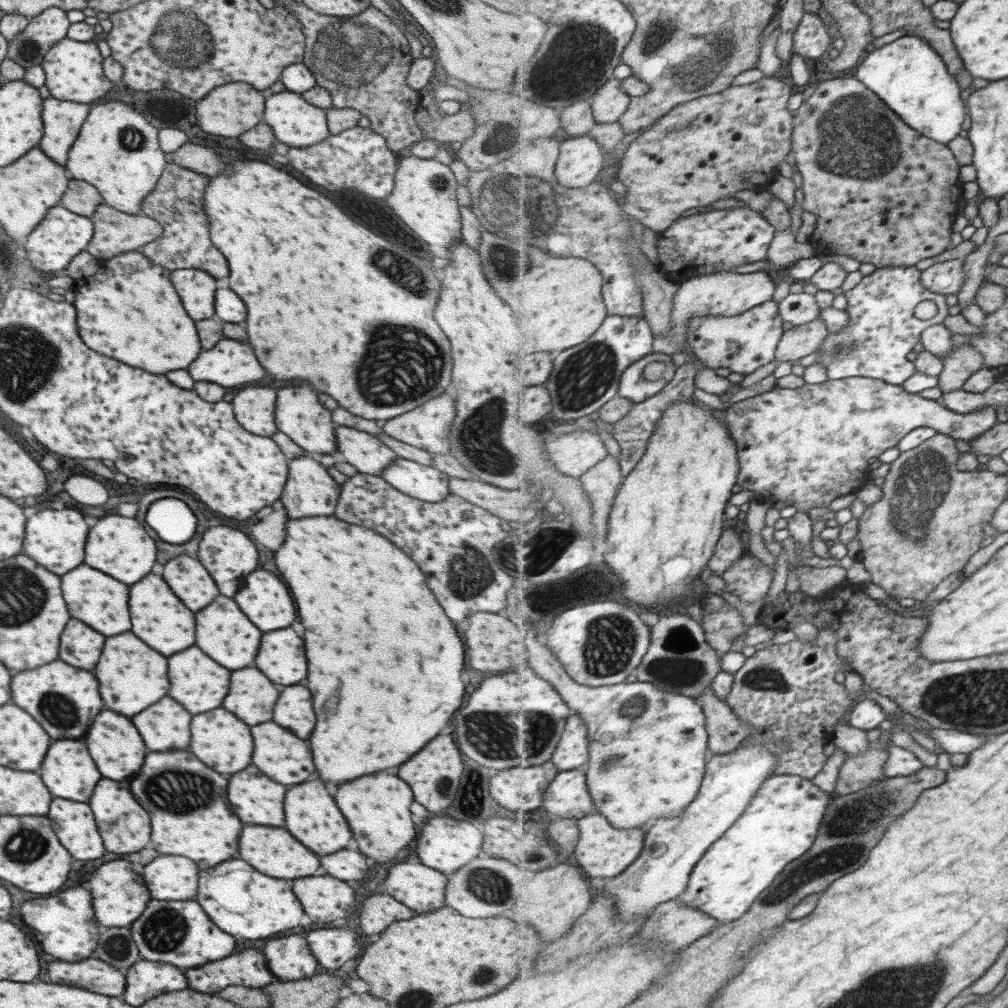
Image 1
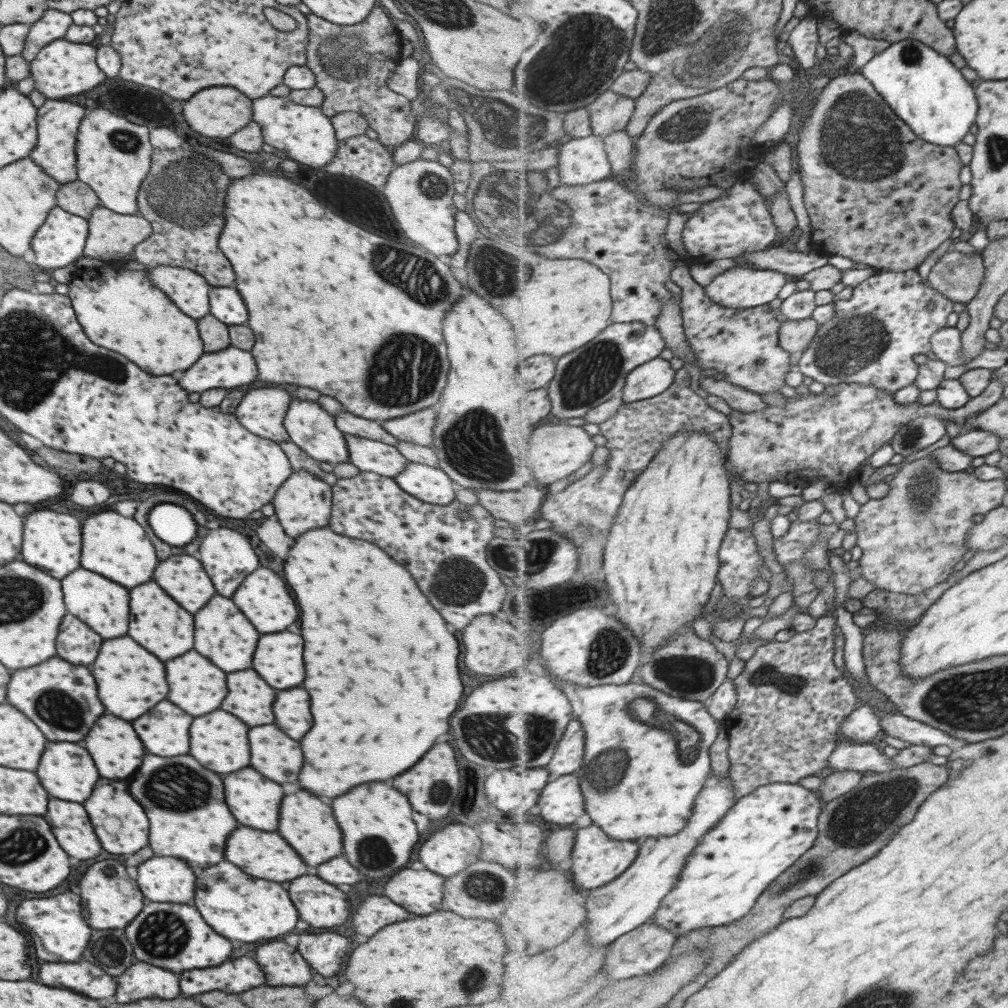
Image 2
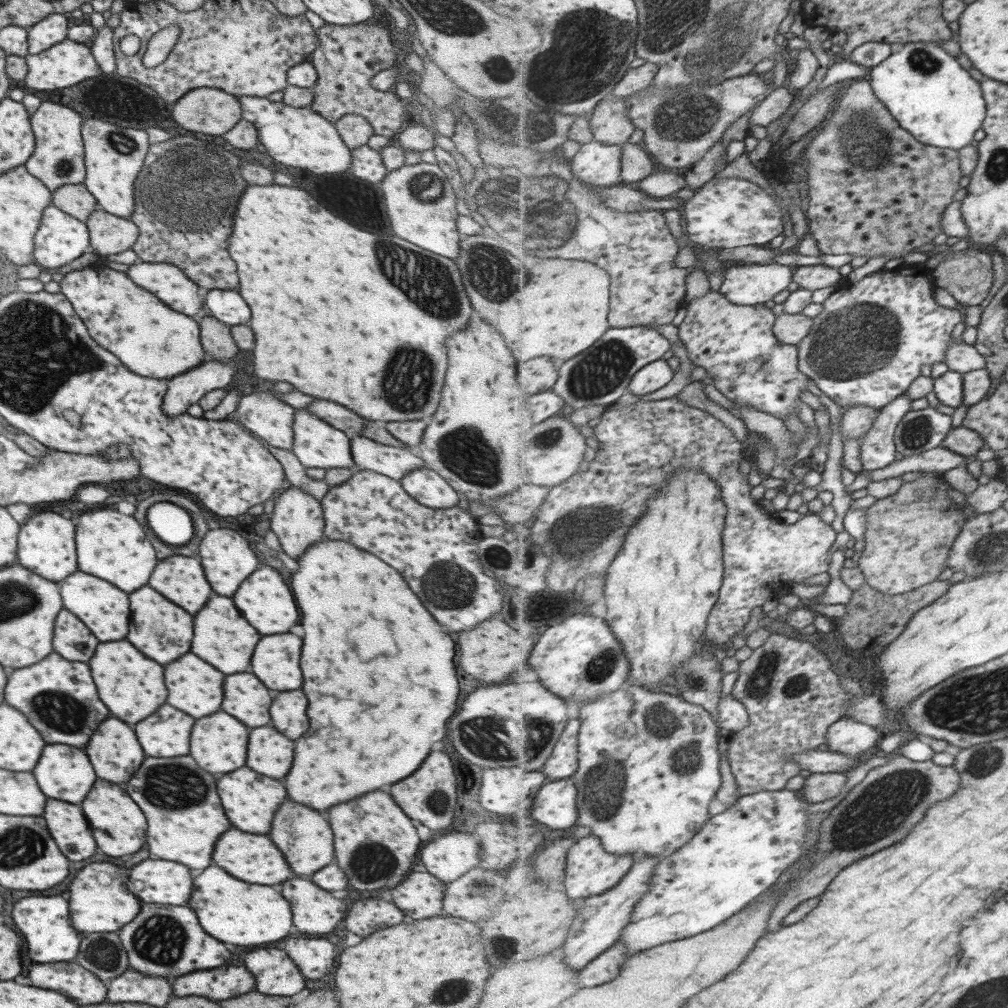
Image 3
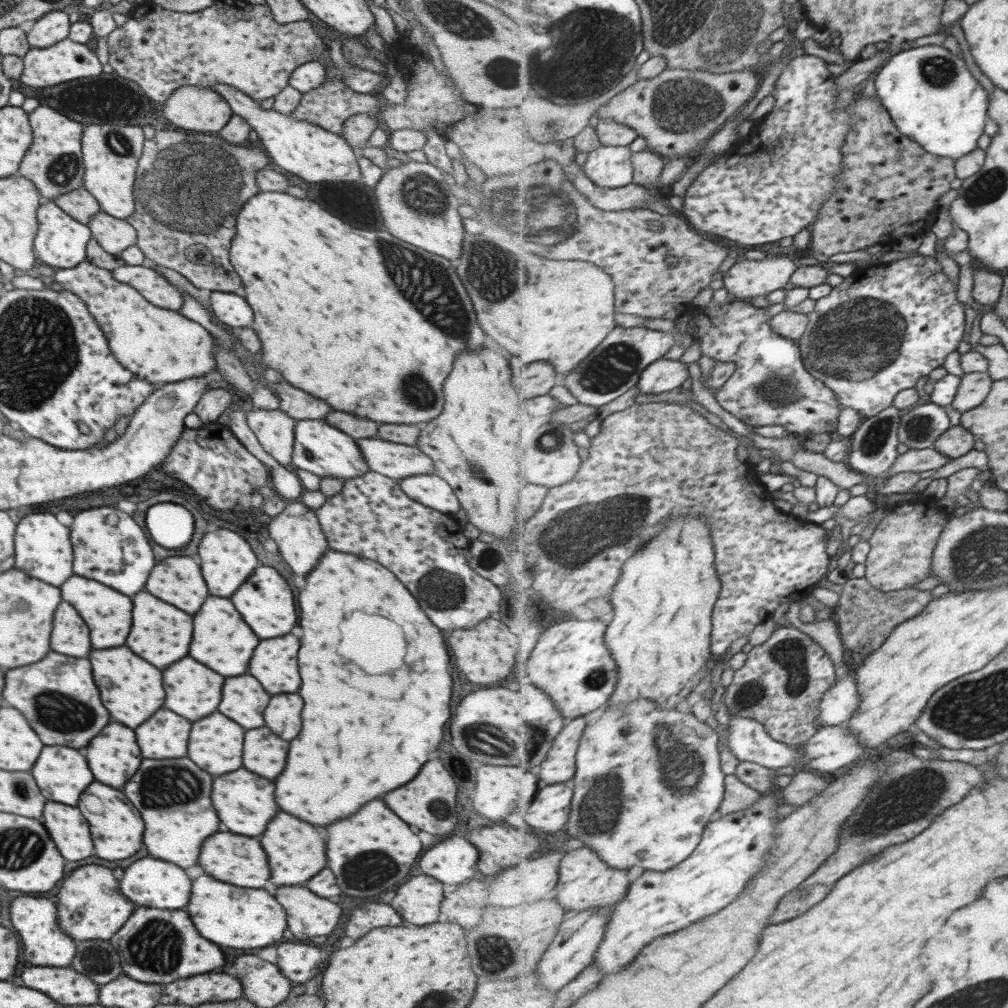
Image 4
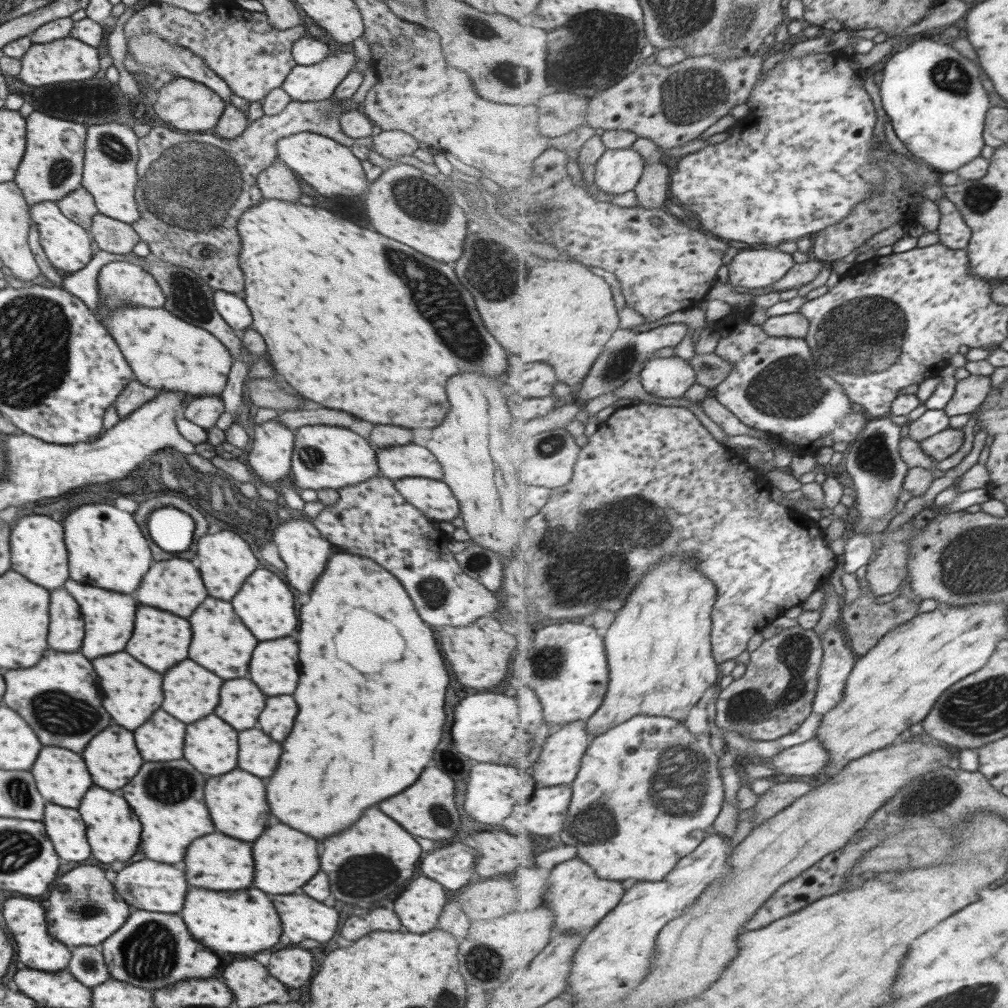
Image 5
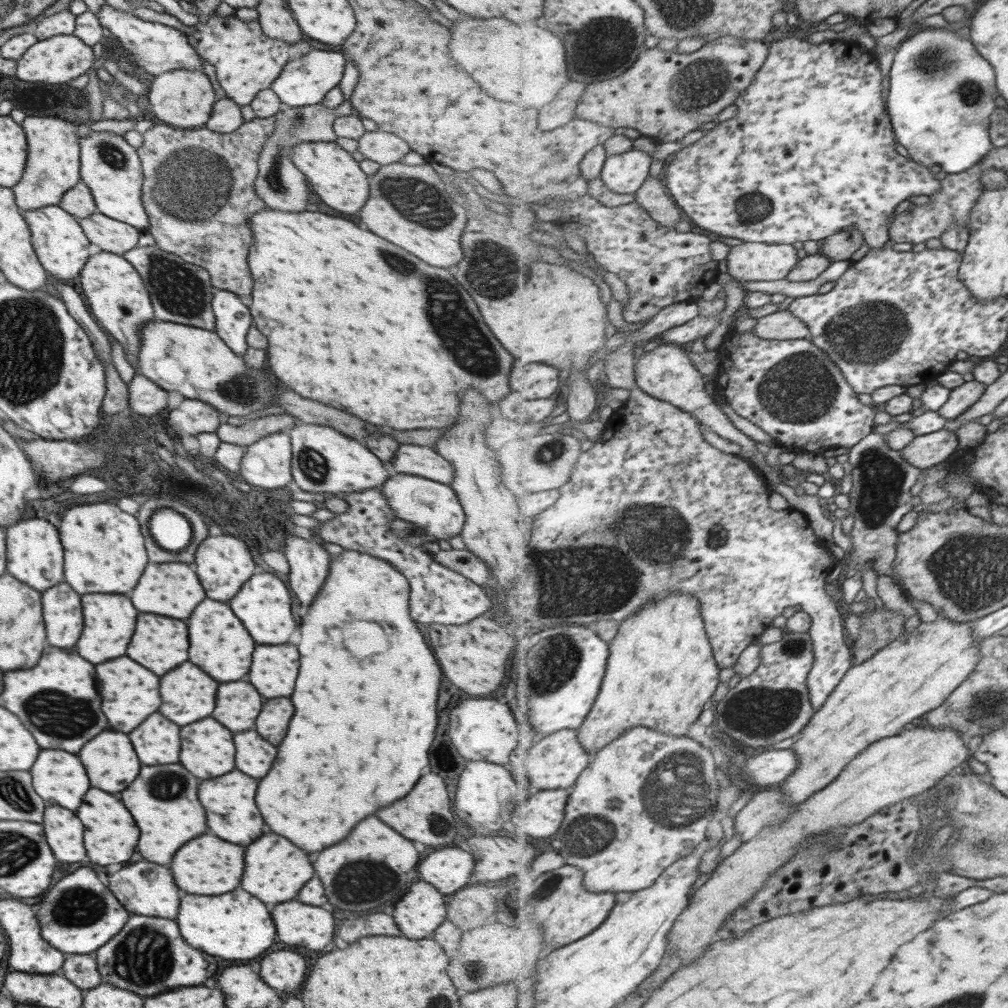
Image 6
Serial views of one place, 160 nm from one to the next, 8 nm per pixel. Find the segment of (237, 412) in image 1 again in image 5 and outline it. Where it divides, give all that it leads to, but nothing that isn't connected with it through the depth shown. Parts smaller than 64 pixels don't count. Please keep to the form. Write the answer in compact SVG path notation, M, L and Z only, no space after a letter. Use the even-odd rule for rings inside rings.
M273 418L253 425L253 443L247 454L249 471L262 483L284 482L290 475L290 458L294 436L292 430Z

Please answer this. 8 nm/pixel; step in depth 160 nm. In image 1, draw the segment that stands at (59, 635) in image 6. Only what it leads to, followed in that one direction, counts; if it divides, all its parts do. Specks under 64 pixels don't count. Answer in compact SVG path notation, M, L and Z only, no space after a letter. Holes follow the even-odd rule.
M69 620L61 638L59 638L58 659L69 666L89 670L95 666L101 646L103 646L103 636L85 626L79 620Z

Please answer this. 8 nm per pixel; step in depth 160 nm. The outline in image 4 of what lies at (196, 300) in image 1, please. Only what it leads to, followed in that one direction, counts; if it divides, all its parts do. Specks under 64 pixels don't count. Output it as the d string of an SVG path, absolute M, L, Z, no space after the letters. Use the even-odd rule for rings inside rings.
M121 265L112 271L117 282L132 286L147 302L165 310L177 311L183 304L182 294L151 266Z

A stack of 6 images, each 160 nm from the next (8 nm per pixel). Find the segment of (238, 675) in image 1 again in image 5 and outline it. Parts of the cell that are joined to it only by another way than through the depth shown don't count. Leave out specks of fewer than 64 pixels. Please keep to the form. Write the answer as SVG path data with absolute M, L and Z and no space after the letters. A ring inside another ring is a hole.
M235 678L223 682L219 690L219 704L215 706L215 716L229 722L235 730L253 728L259 712L263 710L265 696L253 686L251 680Z

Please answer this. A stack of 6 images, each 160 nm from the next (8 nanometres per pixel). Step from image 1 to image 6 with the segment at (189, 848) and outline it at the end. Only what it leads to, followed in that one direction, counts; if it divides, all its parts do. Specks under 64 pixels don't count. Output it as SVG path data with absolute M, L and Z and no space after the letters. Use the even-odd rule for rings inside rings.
M179 764L141 766L137 778L119 794L123 806L131 812L137 828L137 852L155 864L169 864L177 848L207 830L203 808L197 802L197 780ZM169 784L169 790L167 790Z

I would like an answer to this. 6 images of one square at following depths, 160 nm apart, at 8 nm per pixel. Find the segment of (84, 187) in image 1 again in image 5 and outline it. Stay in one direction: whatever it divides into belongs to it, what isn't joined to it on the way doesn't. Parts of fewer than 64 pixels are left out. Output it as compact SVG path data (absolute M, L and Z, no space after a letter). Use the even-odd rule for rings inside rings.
M83 187L76 188L73 192L67 193L63 198L60 198L56 205L69 220L77 223L87 232L89 245L91 246L91 254L96 254L99 250L97 244L91 238L90 222L92 216L98 213L93 197Z

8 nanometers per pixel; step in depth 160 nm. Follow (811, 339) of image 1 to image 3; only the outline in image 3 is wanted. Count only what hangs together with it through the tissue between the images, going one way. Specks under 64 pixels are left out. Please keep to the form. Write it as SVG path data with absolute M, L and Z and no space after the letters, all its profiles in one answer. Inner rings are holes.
M783 312L776 318L774 333L781 342L799 346L810 335L813 325L814 318L810 316Z

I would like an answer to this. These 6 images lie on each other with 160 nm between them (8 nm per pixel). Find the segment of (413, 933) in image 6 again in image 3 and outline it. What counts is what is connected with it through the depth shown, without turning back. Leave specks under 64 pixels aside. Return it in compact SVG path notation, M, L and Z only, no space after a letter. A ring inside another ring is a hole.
M423 870L407 874L403 882L391 888L391 898L405 916L419 920L437 916L441 912L443 890L445 883Z

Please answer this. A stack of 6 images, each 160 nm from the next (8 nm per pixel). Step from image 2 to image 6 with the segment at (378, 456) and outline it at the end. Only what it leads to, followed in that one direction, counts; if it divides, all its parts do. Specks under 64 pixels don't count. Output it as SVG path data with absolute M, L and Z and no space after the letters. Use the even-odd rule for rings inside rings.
M413 444L399 446L391 464L395 472L429 478L441 484L449 484L453 478L453 470L449 462L423 446L413 446Z

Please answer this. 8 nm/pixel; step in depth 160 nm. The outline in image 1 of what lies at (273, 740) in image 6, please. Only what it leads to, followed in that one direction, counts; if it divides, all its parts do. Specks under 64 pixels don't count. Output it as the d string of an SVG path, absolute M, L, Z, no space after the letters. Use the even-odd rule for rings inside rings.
M299 684L285 686L273 706L273 722L307 740L315 724L309 690Z

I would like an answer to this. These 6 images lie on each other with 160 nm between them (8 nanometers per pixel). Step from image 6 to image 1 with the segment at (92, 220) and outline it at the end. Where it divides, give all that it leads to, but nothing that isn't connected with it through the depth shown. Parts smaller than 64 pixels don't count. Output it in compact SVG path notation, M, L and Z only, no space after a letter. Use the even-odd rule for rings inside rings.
M103 202L95 207L90 219L93 232L85 252L96 260L105 260L119 254L139 250L141 246L155 240L162 233L162 226L147 215L122 213L105 205Z

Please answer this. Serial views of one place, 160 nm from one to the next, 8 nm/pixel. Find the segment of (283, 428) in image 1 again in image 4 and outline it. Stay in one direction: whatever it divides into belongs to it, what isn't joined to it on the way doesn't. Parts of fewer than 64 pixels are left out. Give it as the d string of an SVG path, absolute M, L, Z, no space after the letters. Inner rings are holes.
M321 419L296 421L291 456L292 469L307 470L320 479L333 477L344 481L348 478L361 476L368 471L355 439Z

